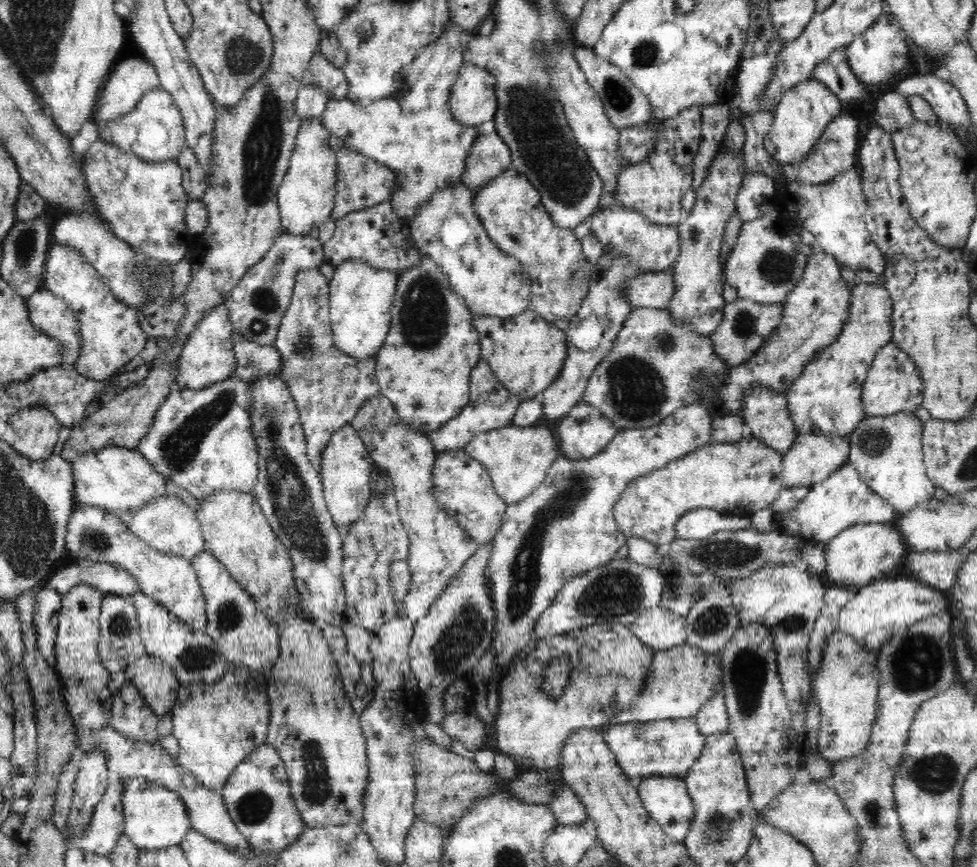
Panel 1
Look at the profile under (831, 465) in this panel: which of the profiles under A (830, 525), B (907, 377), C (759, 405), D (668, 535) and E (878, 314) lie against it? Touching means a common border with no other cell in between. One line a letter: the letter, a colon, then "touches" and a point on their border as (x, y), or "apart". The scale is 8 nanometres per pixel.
A: touches (829, 475)
B: apart
C: touches (791, 446)
D: touches (780, 473)
E: touches (824, 435)

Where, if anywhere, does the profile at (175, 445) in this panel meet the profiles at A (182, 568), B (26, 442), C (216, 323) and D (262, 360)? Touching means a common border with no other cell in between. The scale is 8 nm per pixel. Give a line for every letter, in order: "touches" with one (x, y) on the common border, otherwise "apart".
A: apart
B: apart
C: touches (209, 384)
D: touches (241, 378)

